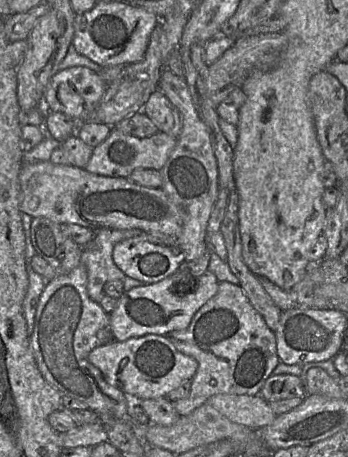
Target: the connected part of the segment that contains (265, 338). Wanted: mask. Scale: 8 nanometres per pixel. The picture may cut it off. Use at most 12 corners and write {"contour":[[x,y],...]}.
{"contour":[[219,283],[186,330],[198,363],[179,416],[217,394],[259,395],[280,362],[242,288]]}

